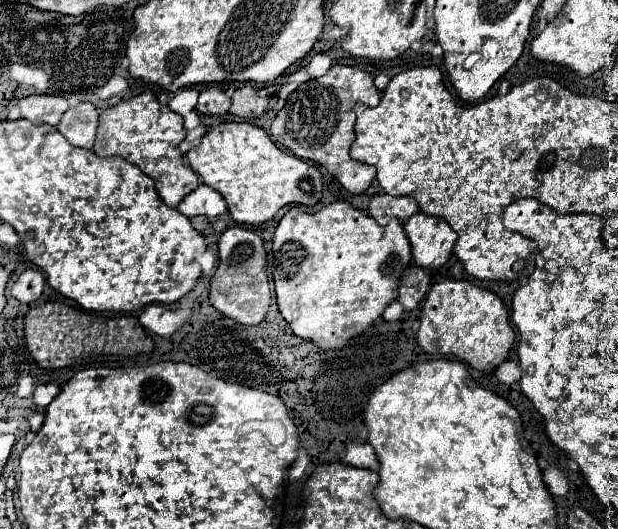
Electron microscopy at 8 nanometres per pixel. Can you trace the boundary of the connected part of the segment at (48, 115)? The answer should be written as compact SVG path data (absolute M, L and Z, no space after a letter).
M28 95L20 99L22 117L32 123L58 125L62 113L68 109L68 103L62 95Z

